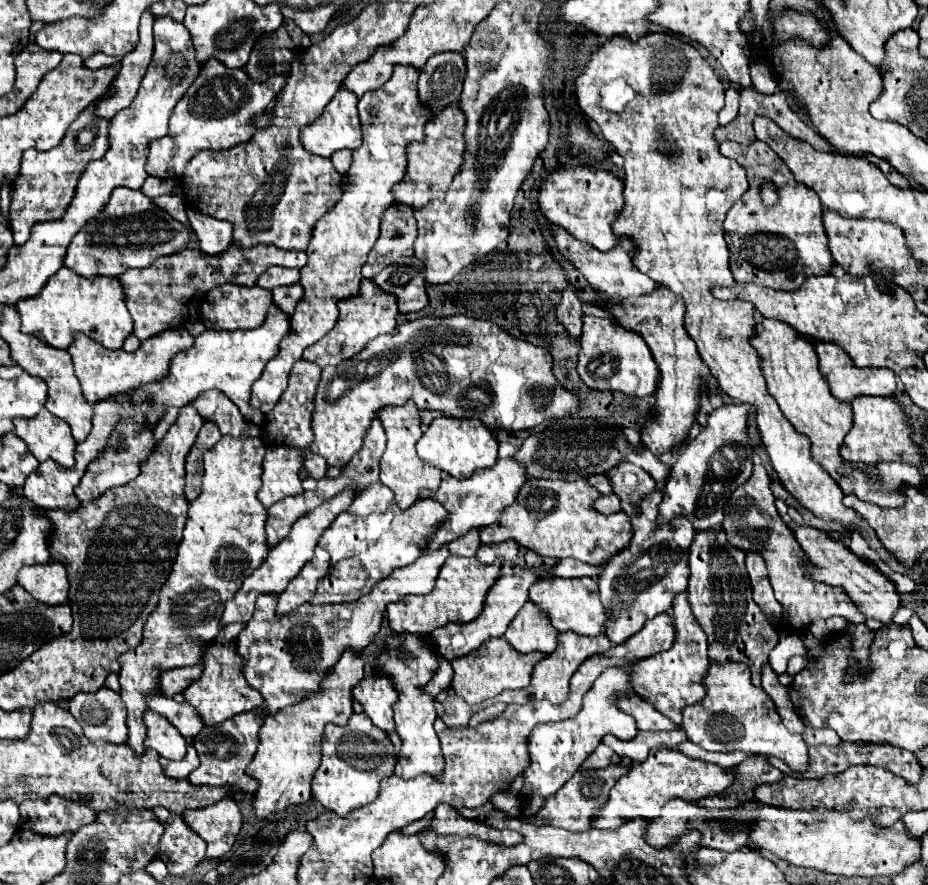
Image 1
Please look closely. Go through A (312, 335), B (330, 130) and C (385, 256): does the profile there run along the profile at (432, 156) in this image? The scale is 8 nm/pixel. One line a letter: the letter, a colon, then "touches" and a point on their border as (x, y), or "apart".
A: touches (406, 156)
B: apart
C: touches (405, 204)

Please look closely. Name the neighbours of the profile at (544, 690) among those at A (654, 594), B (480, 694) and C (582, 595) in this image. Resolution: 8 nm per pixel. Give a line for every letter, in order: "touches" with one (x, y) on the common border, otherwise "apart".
A: touches (608, 638)
B: touches (532, 671)
C: touches (580, 634)

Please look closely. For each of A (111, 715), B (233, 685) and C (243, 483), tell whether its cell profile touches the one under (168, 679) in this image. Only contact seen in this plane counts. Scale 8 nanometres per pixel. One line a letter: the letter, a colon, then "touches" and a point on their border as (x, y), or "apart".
A: apart
B: touches (194, 679)
C: touches (172, 668)

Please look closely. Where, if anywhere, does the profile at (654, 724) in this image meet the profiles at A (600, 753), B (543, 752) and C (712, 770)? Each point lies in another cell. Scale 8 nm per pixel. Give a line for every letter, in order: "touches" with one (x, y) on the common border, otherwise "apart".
A: apart
B: touches (625, 711)
C: apart

